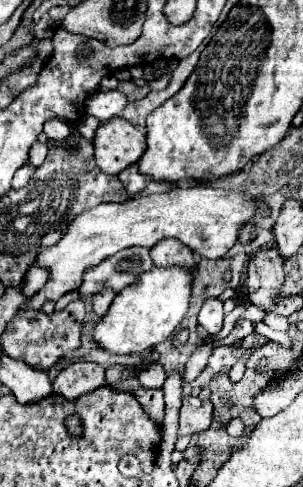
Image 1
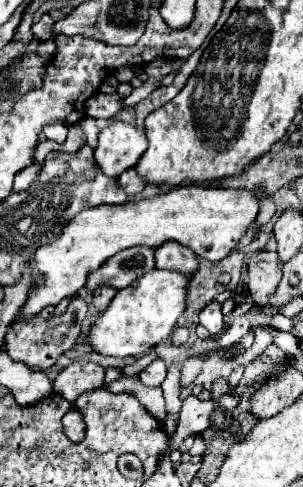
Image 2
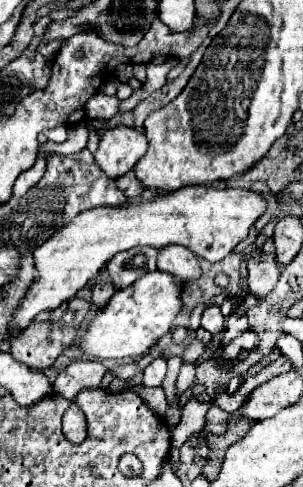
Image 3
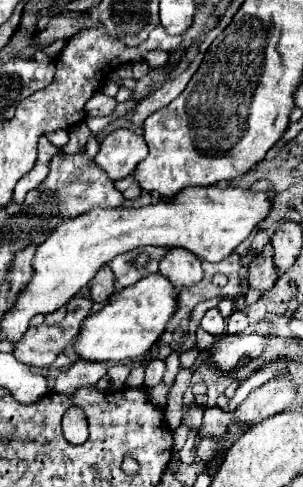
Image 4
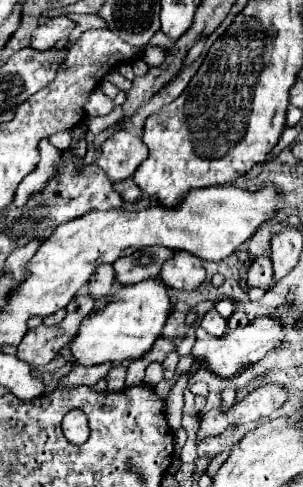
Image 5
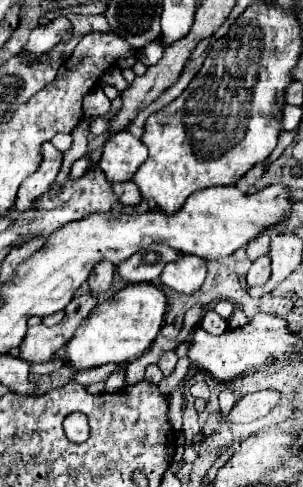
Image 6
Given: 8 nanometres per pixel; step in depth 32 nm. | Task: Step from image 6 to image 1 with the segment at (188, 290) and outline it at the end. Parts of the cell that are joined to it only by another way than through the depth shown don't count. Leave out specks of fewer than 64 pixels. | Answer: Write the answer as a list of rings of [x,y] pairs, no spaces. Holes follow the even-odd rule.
[[[162,240],[150,252],[156,266],[180,266],[194,270],[198,264],[194,252],[188,246],[180,244],[180,240]]]

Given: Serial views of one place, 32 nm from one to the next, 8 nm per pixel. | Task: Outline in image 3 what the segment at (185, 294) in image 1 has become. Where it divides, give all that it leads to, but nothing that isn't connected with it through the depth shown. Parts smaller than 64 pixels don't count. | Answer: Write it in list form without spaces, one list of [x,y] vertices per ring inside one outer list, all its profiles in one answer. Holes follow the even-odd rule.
[[[160,270],[148,272],[148,276],[136,280],[136,284],[116,290],[110,302],[88,322],[78,348],[92,358],[140,360],[164,334],[170,332],[170,326],[182,308],[180,292],[182,288],[172,276],[164,276]]]

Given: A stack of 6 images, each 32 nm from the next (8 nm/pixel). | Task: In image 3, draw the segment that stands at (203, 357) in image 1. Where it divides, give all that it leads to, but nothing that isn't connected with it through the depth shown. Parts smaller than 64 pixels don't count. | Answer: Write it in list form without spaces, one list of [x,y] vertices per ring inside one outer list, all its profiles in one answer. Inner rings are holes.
[[[182,364],[180,374],[178,374],[178,380],[176,380],[176,384],[178,384],[176,394],[178,394],[178,396],[180,396],[186,388],[190,388],[190,386],[192,386],[194,374],[196,374],[196,364]]]

